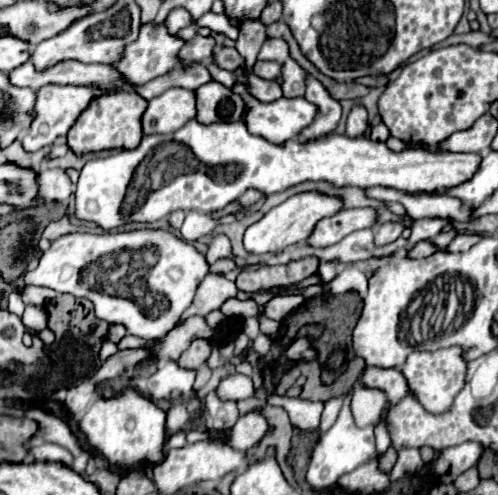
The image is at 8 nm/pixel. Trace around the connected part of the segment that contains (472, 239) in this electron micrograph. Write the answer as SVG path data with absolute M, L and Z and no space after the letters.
M462 232L462 234L458 234L458 236L450 242L450 246L448 246L446 250L448 250L448 252L466 252L466 250L472 248L472 244L476 244L480 238L482 238L480 234Z

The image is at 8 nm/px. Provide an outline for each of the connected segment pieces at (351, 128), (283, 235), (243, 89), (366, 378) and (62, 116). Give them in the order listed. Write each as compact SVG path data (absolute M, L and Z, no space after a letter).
M354 106L348 114L348 122L346 122L346 134L356 138L356 136L362 136L368 128L368 112L364 106Z
M300 192L292 198L288 198L286 202L282 202L280 206L272 208L260 222L252 224L244 234L244 248L254 254L280 252L282 248L286 248L290 244L304 242L312 234L312 228L316 228L316 224L322 218L334 216L342 208L344 208L344 202L340 196L328 196L322 192Z
M234 82L232 86L232 92L240 94L242 100L246 102L246 108L250 112L246 112L246 126L252 134L258 134L258 136L264 136L266 140L274 142L274 144L282 144L290 138L294 138L304 126L308 126L312 120L314 120L314 114L316 114L316 106L310 104L308 100L304 98L280 98L280 100L274 100L272 104L264 104L260 100L256 100L252 96L252 92L248 92L248 84L242 84L242 82Z
M366 366L362 372L362 382L382 388L388 396L390 408L392 408L392 404L398 404L404 396L408 396L408 382L404 380L404 374L396 368Z
M46 84L40 90L36 90L36 116L28 128L28 134L22 138L22 146L28 152L36 152L44 146L50 146L58 136L68 134L68 130L72 128L72 124L78 120L80 112L84 112L84 108L88 108L88 104L96 98L102 96L104 92L108 92L106 88L100 88L96 84L88 84L88 86L60 86L60 84Z

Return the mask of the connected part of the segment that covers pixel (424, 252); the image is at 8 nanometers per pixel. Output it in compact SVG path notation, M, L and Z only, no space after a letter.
M424 240L424 242L418 242L418 244L414 246L414 250L410 252L410 256L412 256L412 258L428 258L428 256L432 256L434 252L438 252L438 246L436 246L434 242L430 242L430 240Z

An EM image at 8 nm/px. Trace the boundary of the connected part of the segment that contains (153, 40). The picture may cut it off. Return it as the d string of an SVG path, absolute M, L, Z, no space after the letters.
M148 22L148 24L140 26L138 38L132 44L124 46L124 56L120 56L120 60L112 68L122 76L124 84L140 86L140 84L146 84L148 80L158 78L158 76L170 72L172 68L176 68L180 64L180 60L176 60L176 56L180 54L180 48L184 44L186 42L180 36L170 34L168 28L164 28L164 22L162 24Z

